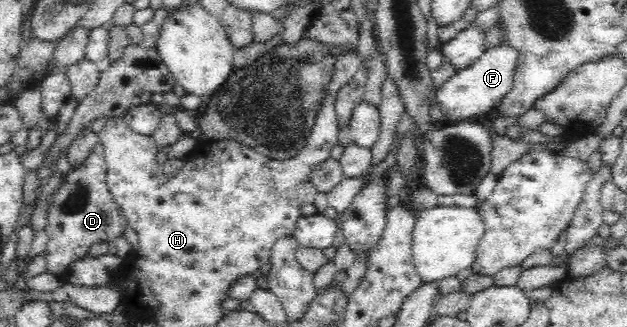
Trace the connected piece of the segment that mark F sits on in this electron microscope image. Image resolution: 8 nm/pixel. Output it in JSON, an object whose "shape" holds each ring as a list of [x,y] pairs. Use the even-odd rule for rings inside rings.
{"shape":[[[505,41],[500,45],[490,47],[478,61],[470,67],[464,68],[458,75],[454,75],[441,88],[441,91],[436,93],[438,103],[446,110],[446,118],[463,121],[481,119],[482,115],[486,114],[514,89],[521,59],[522,55],[517,46],[510,41]]]}

